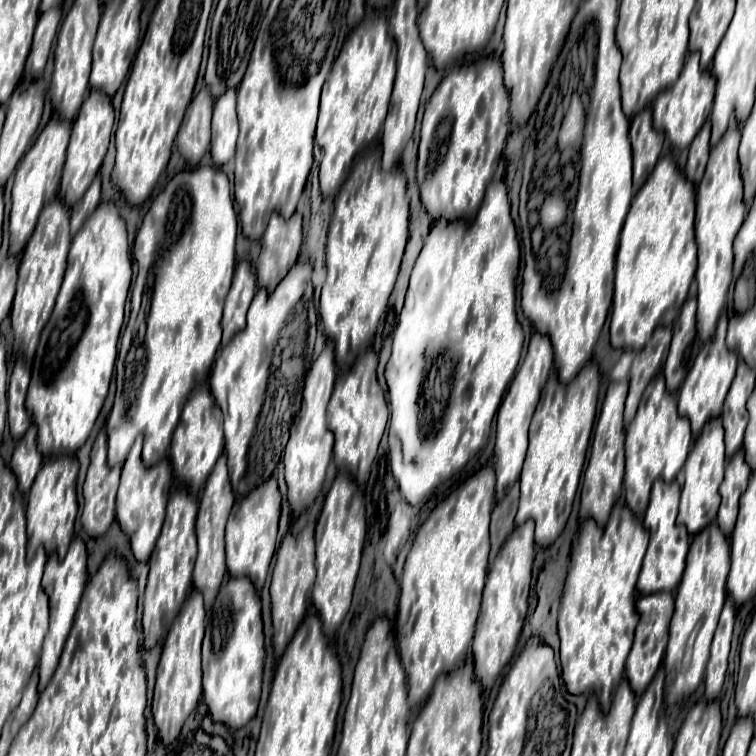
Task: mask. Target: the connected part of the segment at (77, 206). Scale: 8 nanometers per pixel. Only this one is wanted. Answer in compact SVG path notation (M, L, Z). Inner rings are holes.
M100 173L96 175L96 179L88 187L88 191L84 193L80 203L74 203L74 207L72 207L72 235L80 229L84 219L94 211L98 201L100 201Z

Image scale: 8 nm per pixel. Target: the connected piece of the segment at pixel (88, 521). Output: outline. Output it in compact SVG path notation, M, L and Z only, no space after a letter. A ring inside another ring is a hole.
M104 429L94 441L92 461L88 467L86 483L84 483L84 511L82 511L82 527L88 535L98 537L104 535L114 521L114 505L116 505L116 489L120 479L120 467L110 467L106 461L106 435Z

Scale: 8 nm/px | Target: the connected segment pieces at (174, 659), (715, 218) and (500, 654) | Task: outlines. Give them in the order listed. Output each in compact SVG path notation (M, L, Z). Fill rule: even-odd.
M196 589L188 594L188 603L184 603L184 611L180 611L180 619L176 619L176 627L168 631L168 639L164 639L162 657L156 671L156 687L154 687L154 723L162 743L172 743L180 735L180 727L186 717L196 709L198 699L202 695L202 673L200 673L200 645L204 637L203 595Z
M728 123L728 131L722 135L710 151L710 159L704 177L696 191L696 245L698 245L698 335L708 339L714 335L716 321L722 315L728 285L732 281L732 241L746 217L746 207L742 201L742 179L738 165L738 143L740 131L736 123Z
M524 523L524 527L514 527L504 545L500 547L496 559L492 561L482 593L482 609L476 621L476 633L472 641L474 653L474 673L476 679L484 687L492 687L498 679L500 671L508 665L514 647L518 643L524 617L528 613L528 593L532 579L532 561L534 561L534 535L532 523Z

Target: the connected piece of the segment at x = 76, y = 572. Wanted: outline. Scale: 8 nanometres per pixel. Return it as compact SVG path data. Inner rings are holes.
M74 537L64 559L60 559L58 555L48 555L46 567L44 567L44 577L42 577L42 587L50 599L50 629L46 633L44 639L44 647L42 647L42 657L40 657L40 691L46 687L46 683L50 681L56 665L58 665L58 657L62 653L64 641L68 637L68 631L72 627L72 619L74 613L78 609L84 585L86 585L88 573L86 573L86 545L80 537Z

